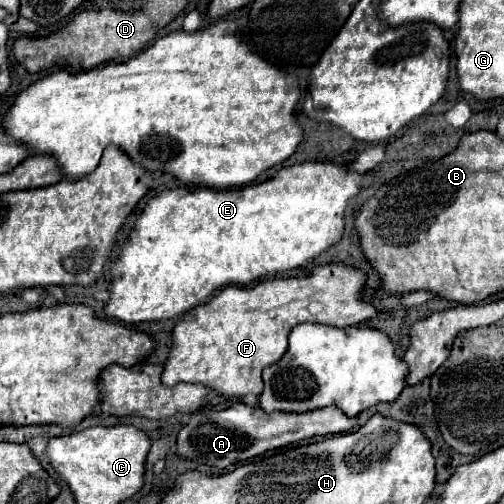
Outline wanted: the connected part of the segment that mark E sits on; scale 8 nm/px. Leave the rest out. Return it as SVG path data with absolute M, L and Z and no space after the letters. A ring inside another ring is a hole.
M302 162L280 168L270 180L260 184L246 184L228 190L164 190L148 200L136 222L136 230L130 234L130 240L124 244L120 258L110 270L114 278L110 300L106 304L106 316L126 324L170 320L206 302L222 286L252 286L258 280L298 270L342 238L348 200L372 184L376 184L374 176L368 172L352 172L346 164Z

